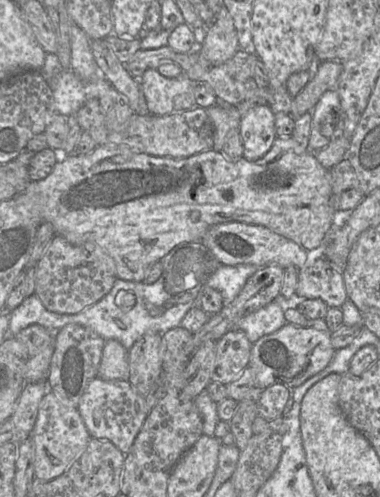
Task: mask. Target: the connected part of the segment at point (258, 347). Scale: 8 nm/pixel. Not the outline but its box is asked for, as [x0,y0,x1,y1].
[249,322,335,389]

